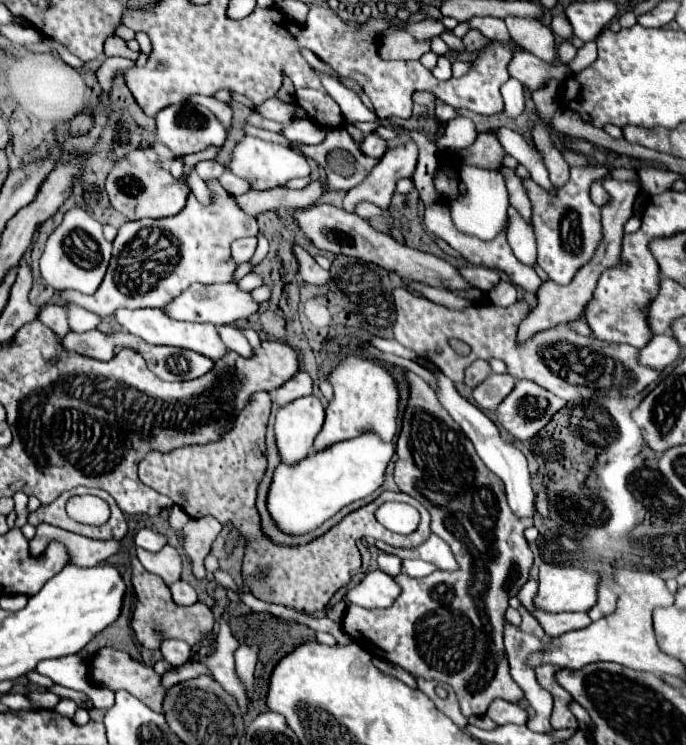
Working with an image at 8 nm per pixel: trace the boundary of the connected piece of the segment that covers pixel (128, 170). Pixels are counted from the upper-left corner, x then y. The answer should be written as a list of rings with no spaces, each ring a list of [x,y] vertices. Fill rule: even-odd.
[[[137,150],[113,166],[113,170],[107,176],[105,188],[107,188],[113,208],[119,210],[121,214],[125,214],[129,220],[175,216],[185,208],[187,196],[191,194],[189,176],[175,178],[159,162],[151,162],[147,156],[143,156]]]

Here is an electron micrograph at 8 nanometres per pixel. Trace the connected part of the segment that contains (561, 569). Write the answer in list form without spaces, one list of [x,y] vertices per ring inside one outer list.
[[[543,564],[539,568],[539,590],[535,594],[533,604],[539,610],[549,614],[559,612],[587,612],[597,602],[597,584],[601,576],[593,570],[573,568],[573,566],[557,566],[557,564]]]

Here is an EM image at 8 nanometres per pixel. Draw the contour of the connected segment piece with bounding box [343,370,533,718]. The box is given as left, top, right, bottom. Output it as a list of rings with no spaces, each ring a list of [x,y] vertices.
[[[405,370],[405,380],[409,384],[409,400],[397,438],[395,484],[401,492],[411,494],[431,512],[431,532],[451,546],[453,556],[461,568],[457,572],[439,570],[417,580],[401,573],[397,580],[401,582],[403,592],[389,608],[361,608],[349,602],[347,614],[343,618],[343,628],[351,638],[355,638],[361,648],[369,650],[377,658],[387,658],[391,664],[405,668],[413,678],[449,684],[457,694],[463,716],[483,716],[495,698],[503,698],[507,702],[519,702],[523,698],[523,690],[517,686],[517,682],[513,682],[509,674],[509,662],[503,646],[503,614],[507,608],[507,598],[517,594],[529,578],[533,554],[523,532],[525,528],[533,526],[533,518],[513,518],[513,512],[507,506],[501,478],[497,478],[481,462],[471,440],[439,404],[431,386],[409,370]]]

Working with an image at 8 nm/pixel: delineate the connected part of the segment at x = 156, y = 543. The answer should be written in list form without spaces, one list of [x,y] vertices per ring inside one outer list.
[[[143,528],[135,534],[135,545],[150,552],[158,552],[159,548],[163,548],[165,544],[167,544],[165,535],[154,532],[149,528]]]

